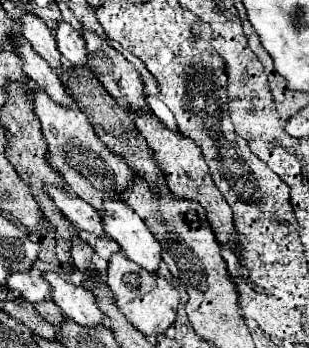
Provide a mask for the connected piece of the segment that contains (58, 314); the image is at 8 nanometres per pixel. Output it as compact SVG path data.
M50 299L50 301L42 301L42 305L36 305L36 309L38 309L38 313L48 321L48 323L52 323L54 327L60 327L62 323L64 323L64 313L62 313L62 309Z

